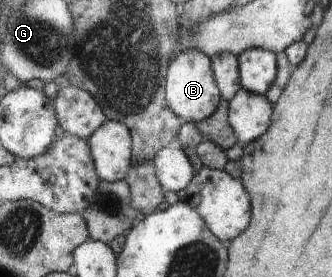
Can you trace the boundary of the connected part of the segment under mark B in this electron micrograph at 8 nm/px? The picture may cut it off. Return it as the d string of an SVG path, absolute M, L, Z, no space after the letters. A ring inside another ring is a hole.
M181 49L170 61L166 71L166 104L184 122L202 122L210 118L221 104L217 81L214 80L212 60L198 49Z

